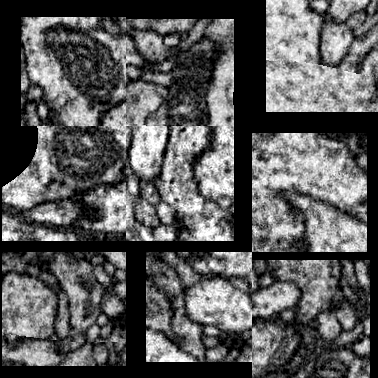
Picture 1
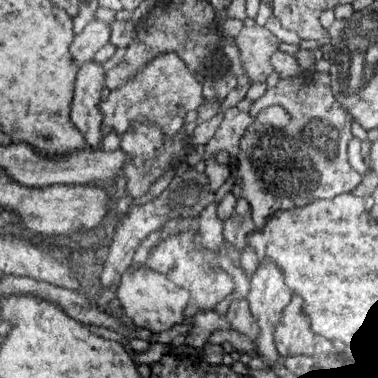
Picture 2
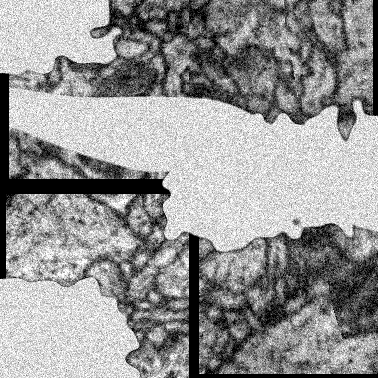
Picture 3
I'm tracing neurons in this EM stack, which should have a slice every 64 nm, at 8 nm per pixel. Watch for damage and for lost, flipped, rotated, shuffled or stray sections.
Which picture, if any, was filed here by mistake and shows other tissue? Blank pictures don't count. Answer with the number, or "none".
none

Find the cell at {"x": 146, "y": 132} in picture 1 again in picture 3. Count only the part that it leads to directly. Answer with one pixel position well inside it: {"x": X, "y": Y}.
{"x": 104, "y": 279}

